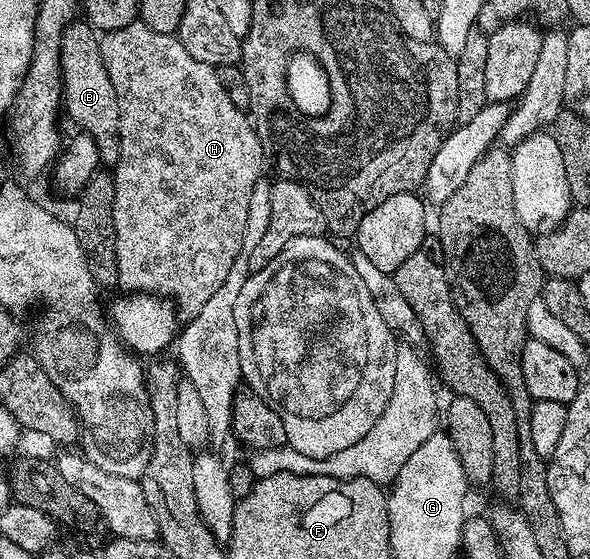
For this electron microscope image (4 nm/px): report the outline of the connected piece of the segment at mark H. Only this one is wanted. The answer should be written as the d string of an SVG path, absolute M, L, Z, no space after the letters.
M135 22L120 30L105 33L100 39L99 46L104 66L107 67L108 76L119 100L120 156L118 164L112 168L116 186L112 218L116 234L117 287L126 294L148 292L151 296L163 297L176 305L176 311L183 321L188 321L196 318L196 314L200 314L200 309L208 303L208 298L212 298L212 294L216 294L216 290L224 286L224 278L228 278L228 270L232 270L232 262L236 262L236 254L240 254L240 246L244 242L244 226L248 226L248 201L252 199L252 190L256 182L264 176L262 143L249 115L243 109L241 112L234 105L233 98L226 93L226 88L218 77L219 69L192 58L177 35L156 34L156 30L152 30L148 25Z

